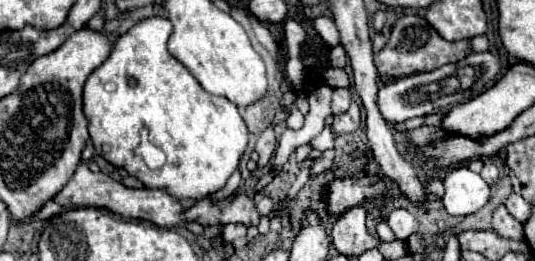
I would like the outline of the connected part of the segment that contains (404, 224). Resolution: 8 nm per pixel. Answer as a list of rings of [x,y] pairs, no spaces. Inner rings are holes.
[[[400,208],[400,210],[394,210],[394,212],[388,216],[386,222],[388,222],[388,226],[392,228],[396,240],[406,240],[408,234],[412,234],[412,232],[418,230],[416,218],[414,218],[408,210],[402,210],[402,208]]]

